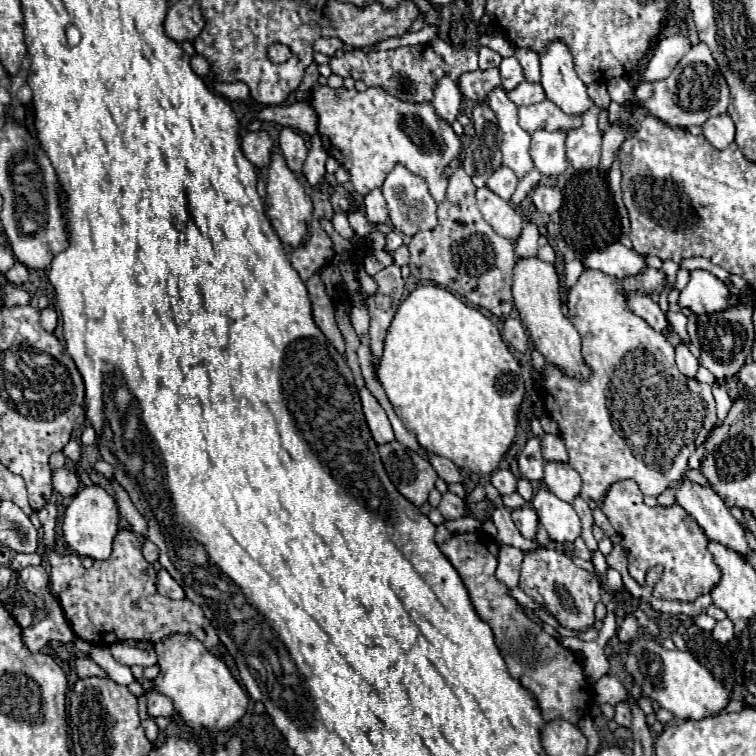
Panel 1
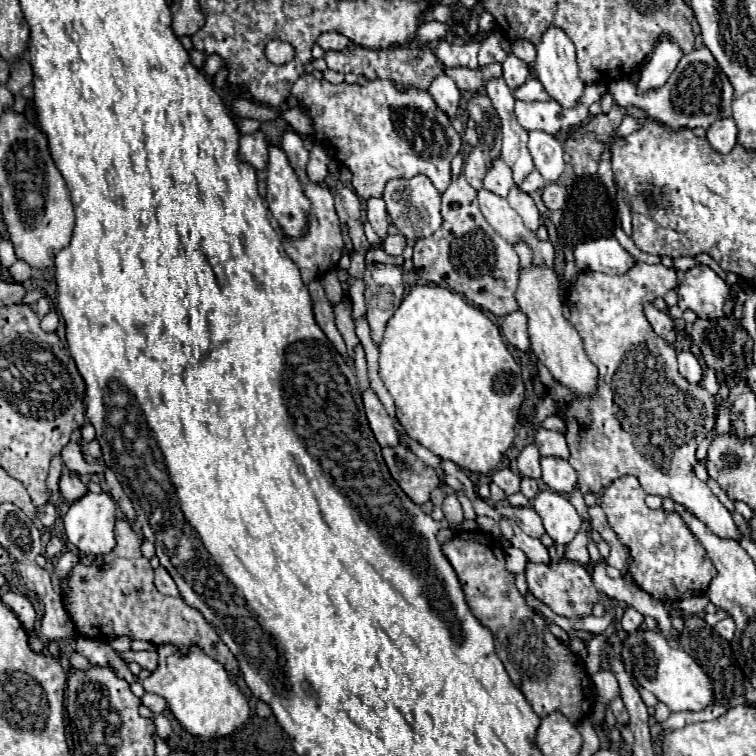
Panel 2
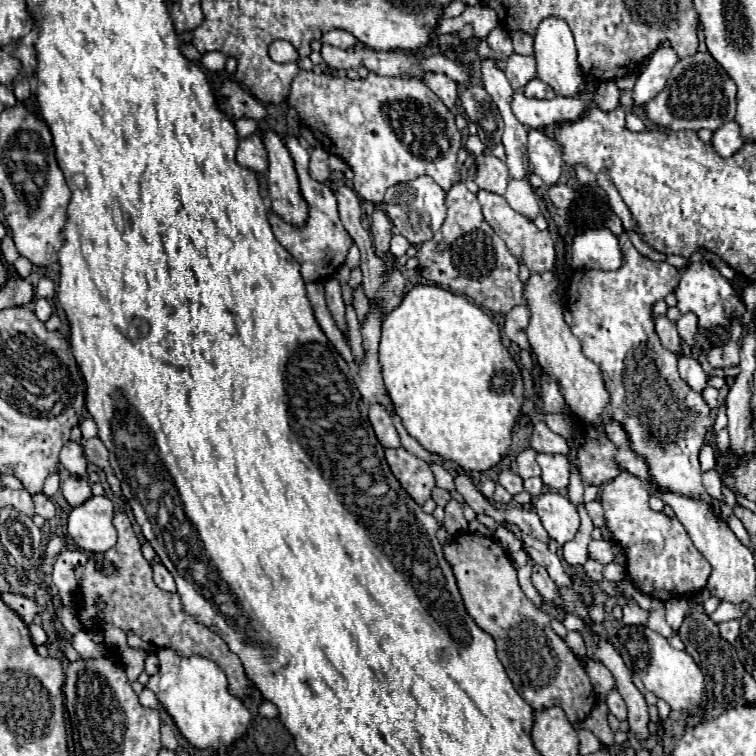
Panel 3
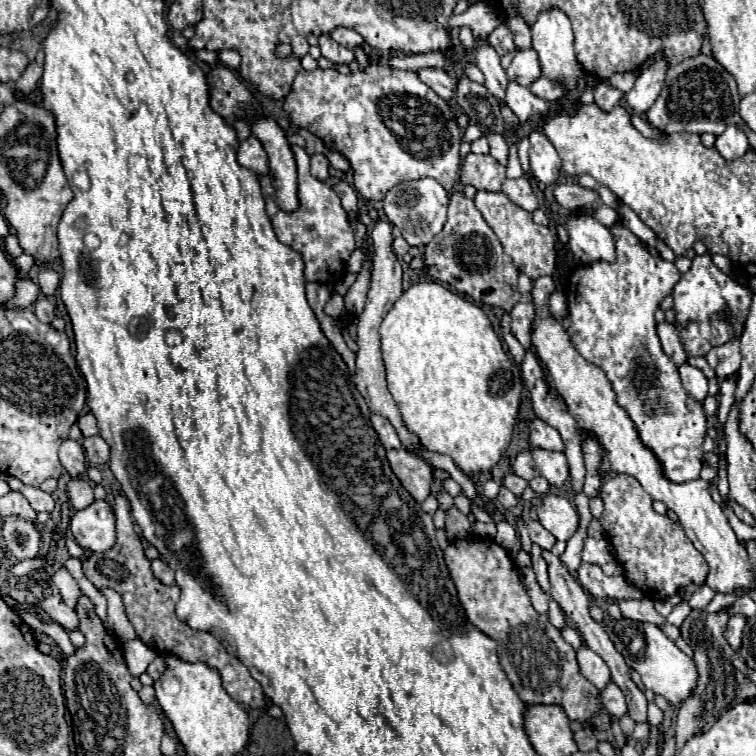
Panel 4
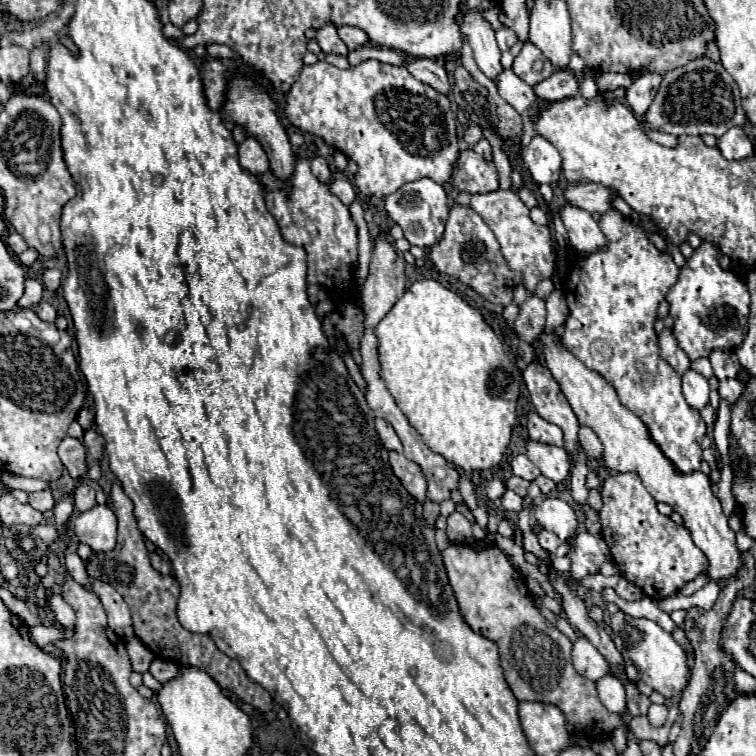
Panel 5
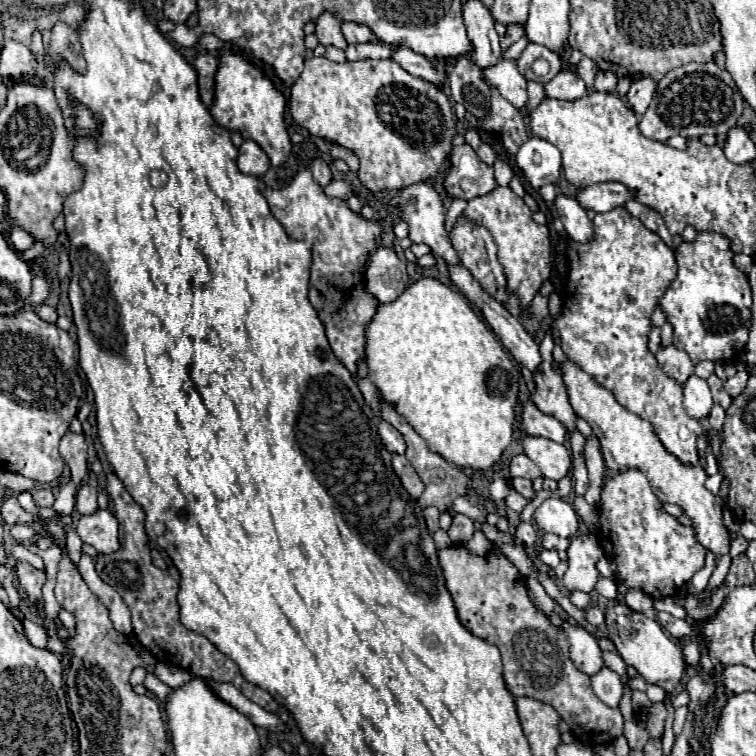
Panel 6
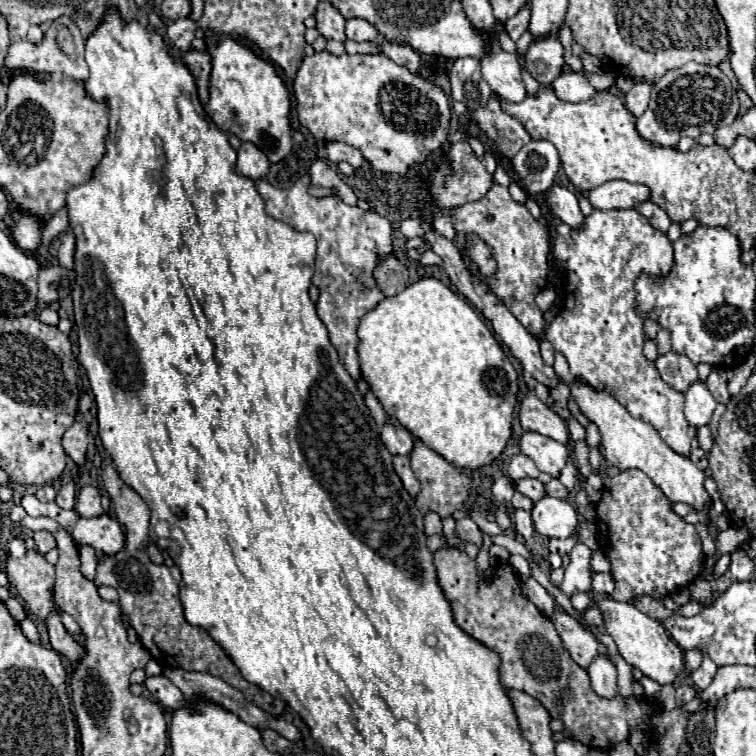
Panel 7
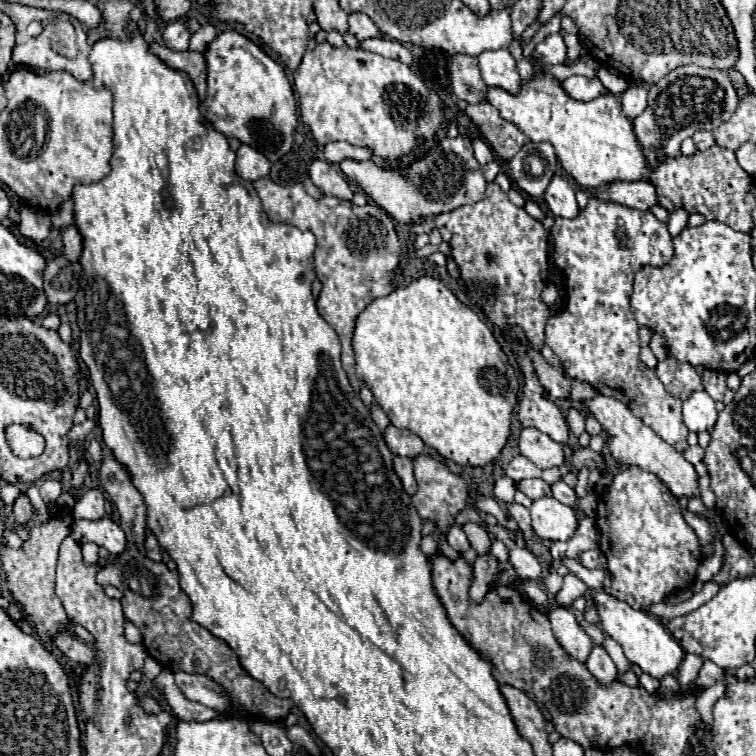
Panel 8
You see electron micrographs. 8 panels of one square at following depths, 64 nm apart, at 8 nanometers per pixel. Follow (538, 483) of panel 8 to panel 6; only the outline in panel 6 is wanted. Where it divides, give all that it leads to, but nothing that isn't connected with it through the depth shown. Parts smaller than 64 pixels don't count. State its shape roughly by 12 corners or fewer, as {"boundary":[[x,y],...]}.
{"boundary":[[512,478],[512,488],[524,498],[536,496],[532,482]]}

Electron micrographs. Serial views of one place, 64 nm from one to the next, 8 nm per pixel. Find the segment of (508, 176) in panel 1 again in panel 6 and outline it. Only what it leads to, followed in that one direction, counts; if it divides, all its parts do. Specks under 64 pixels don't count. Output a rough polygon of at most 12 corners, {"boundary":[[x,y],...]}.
{"boundary":[[454,146],[444,190],[472,200],[496,188],[494,170]]}

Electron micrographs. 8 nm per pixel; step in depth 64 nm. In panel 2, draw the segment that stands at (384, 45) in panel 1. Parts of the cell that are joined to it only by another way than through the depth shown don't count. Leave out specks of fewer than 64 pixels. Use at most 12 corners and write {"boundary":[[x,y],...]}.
{"boundary":[[434,20],[424,22],[418,30],[418,42],[444,38],[448,24]]}

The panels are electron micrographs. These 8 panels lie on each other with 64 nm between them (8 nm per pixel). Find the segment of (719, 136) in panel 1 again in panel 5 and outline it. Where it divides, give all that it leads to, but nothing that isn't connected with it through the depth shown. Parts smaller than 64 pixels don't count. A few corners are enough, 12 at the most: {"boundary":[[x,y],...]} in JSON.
{"boundary":[[740,126],[720,136],[718,148],[726,160],[754,154]]}

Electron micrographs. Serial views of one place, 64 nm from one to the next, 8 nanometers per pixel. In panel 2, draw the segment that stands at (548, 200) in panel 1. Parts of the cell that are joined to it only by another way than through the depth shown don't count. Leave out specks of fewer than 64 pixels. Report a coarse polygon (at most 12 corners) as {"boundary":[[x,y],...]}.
{"boundary":[[548,184],[542,200],[548,210],[562,208],[568,196],[566,188]]}

